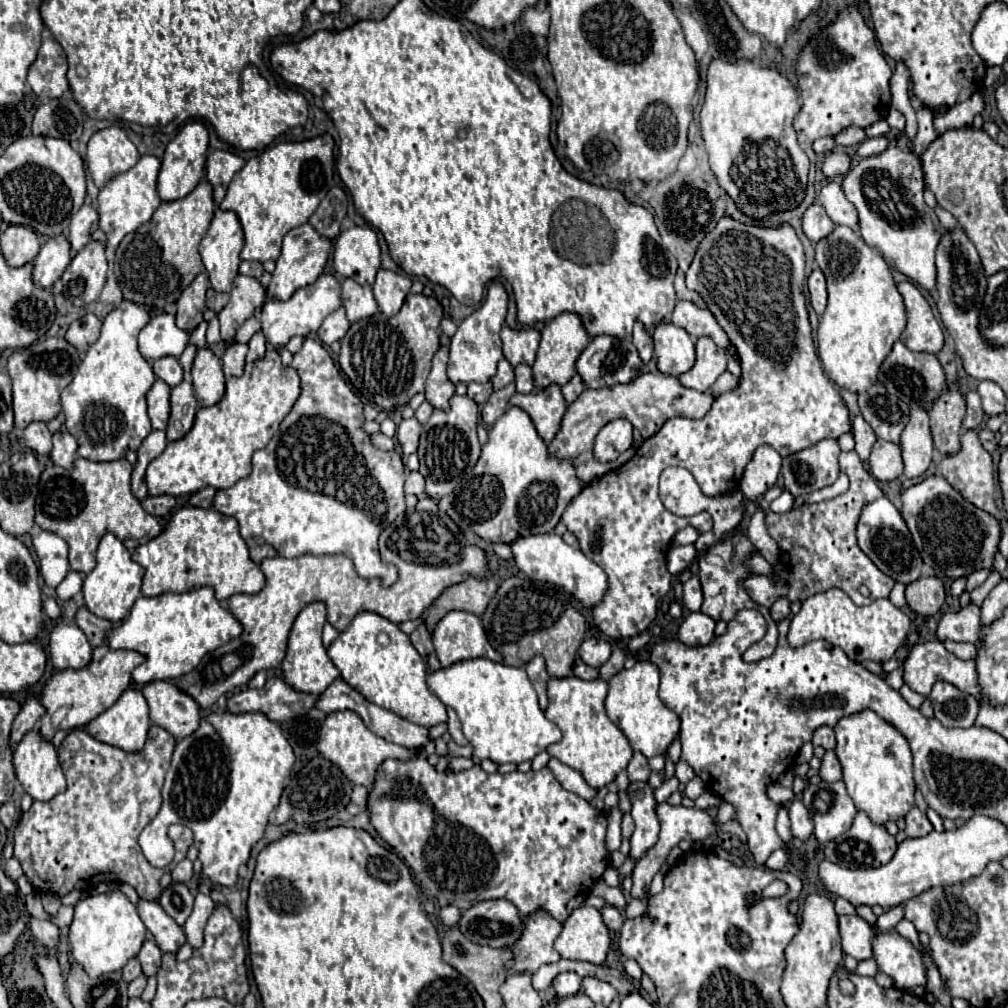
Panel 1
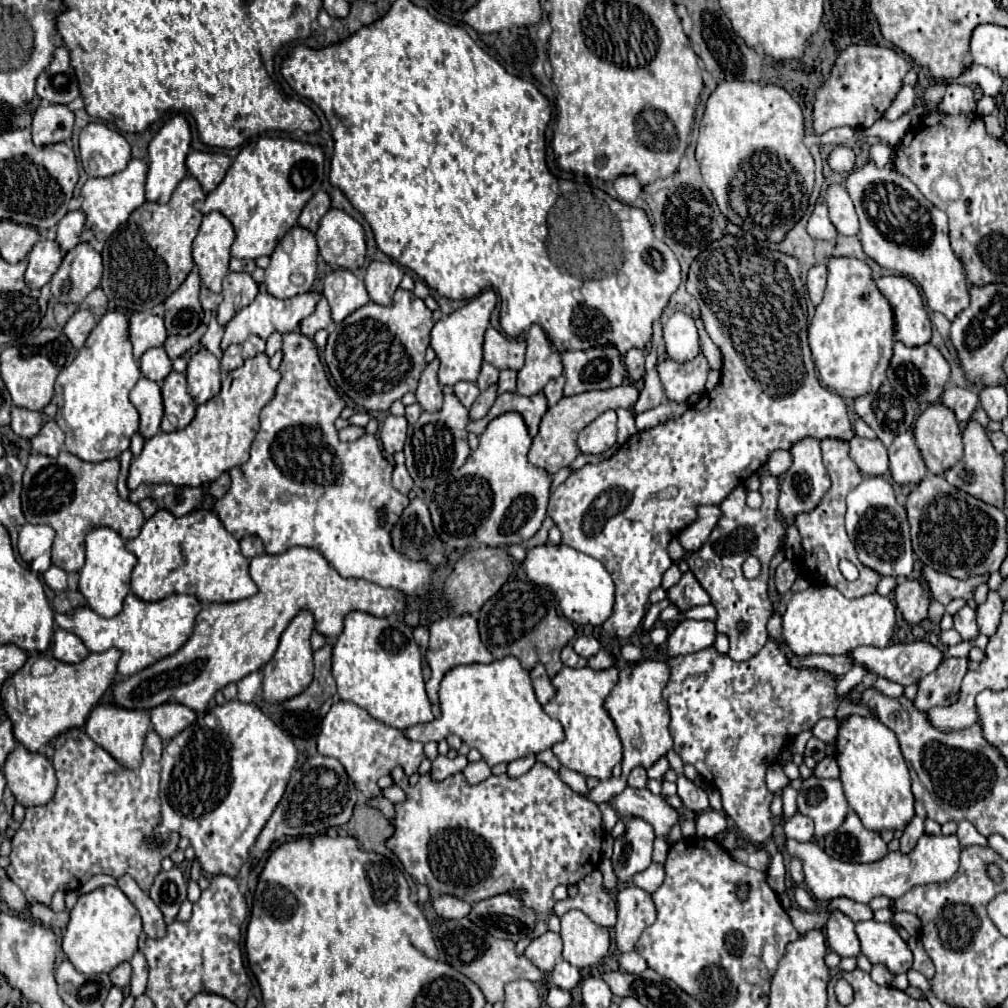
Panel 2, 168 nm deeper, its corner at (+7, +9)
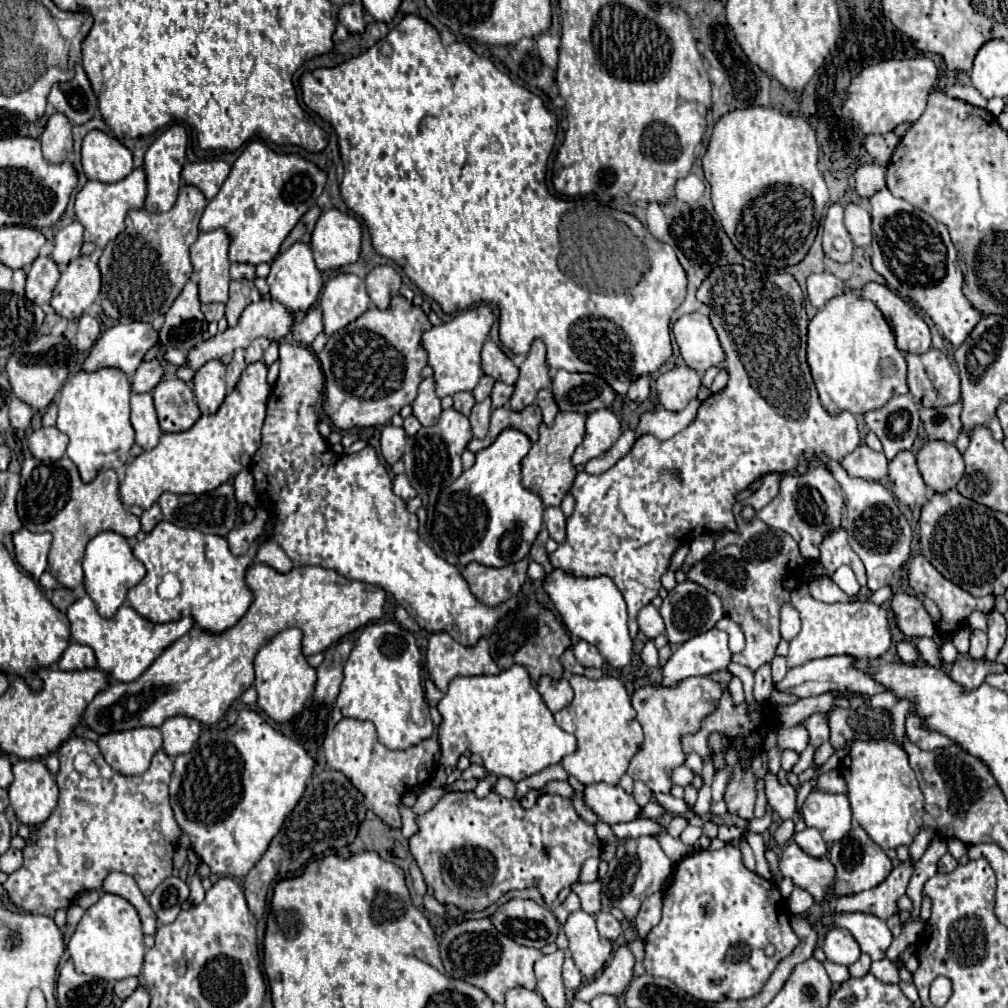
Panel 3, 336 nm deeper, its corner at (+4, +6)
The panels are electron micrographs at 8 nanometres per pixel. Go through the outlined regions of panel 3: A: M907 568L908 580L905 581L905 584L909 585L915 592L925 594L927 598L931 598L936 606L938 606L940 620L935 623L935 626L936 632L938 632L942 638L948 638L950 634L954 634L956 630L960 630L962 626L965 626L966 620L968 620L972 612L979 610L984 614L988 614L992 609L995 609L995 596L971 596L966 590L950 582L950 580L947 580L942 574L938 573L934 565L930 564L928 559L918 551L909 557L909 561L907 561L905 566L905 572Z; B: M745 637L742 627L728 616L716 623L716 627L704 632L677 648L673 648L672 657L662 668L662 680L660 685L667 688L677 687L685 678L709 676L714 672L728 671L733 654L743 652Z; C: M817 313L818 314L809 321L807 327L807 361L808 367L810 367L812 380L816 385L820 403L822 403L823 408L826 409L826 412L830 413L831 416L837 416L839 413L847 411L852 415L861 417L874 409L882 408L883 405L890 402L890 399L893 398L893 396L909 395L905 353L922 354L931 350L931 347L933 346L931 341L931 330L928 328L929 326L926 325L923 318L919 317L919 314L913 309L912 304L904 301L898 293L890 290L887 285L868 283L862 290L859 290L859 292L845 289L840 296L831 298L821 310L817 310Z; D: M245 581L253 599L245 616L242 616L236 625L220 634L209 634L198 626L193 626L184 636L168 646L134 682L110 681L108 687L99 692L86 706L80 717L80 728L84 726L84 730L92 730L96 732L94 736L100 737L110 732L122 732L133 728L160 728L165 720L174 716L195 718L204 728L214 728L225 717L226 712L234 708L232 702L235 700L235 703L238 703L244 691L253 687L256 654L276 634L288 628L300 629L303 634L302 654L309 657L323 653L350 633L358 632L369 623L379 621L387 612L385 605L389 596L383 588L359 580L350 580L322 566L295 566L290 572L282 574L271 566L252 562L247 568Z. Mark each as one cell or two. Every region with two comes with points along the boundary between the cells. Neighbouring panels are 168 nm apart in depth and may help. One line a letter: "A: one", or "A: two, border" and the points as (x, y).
A: one
B: two, border (716, 627), (722, 629), (727, 634), (728, 647), (733, 653)
C: two, border (858, 292), (863, 299), (868, 300), (881, 313), (889, 325), (896, 346), (904, 353)
D: one

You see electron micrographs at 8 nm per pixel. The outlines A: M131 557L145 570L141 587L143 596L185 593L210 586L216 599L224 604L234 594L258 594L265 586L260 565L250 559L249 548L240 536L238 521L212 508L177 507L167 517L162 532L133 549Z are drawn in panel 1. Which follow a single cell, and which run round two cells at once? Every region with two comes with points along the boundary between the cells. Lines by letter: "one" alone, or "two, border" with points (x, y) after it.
A: one

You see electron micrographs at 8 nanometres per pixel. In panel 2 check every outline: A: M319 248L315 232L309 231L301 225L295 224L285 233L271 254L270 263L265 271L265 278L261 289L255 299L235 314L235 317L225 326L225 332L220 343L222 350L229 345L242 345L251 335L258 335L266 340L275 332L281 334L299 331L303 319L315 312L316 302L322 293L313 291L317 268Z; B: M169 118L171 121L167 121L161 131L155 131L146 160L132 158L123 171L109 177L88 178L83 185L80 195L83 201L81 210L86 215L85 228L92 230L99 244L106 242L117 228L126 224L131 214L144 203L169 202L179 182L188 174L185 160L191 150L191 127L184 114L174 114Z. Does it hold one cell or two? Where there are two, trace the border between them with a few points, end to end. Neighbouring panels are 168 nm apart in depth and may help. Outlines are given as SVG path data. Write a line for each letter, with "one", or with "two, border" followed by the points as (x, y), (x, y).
A: two, border (262, 288), (278, 298), (287, 298), (300, 292), (311, 290)
B: two, border (147, 159), (144, 185), (146, 201)

